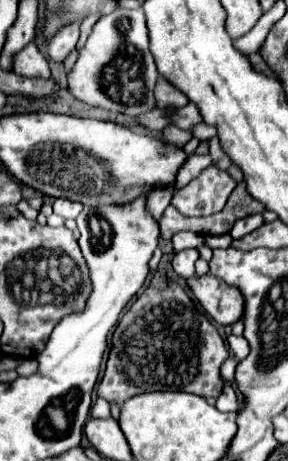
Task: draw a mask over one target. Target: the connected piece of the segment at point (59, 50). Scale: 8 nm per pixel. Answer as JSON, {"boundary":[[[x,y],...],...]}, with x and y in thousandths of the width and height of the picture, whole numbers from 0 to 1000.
{"boundary":[[[278,50],[229,54],[222,63],[208,63],[208,72],[194,72],[181,93],[167,98],[167,119],[188,137],[222,137],[222,128],[243,119],[243,111],[264,106],[264,89],[271,89],[271,76],[278,76],[271,54]]]}

